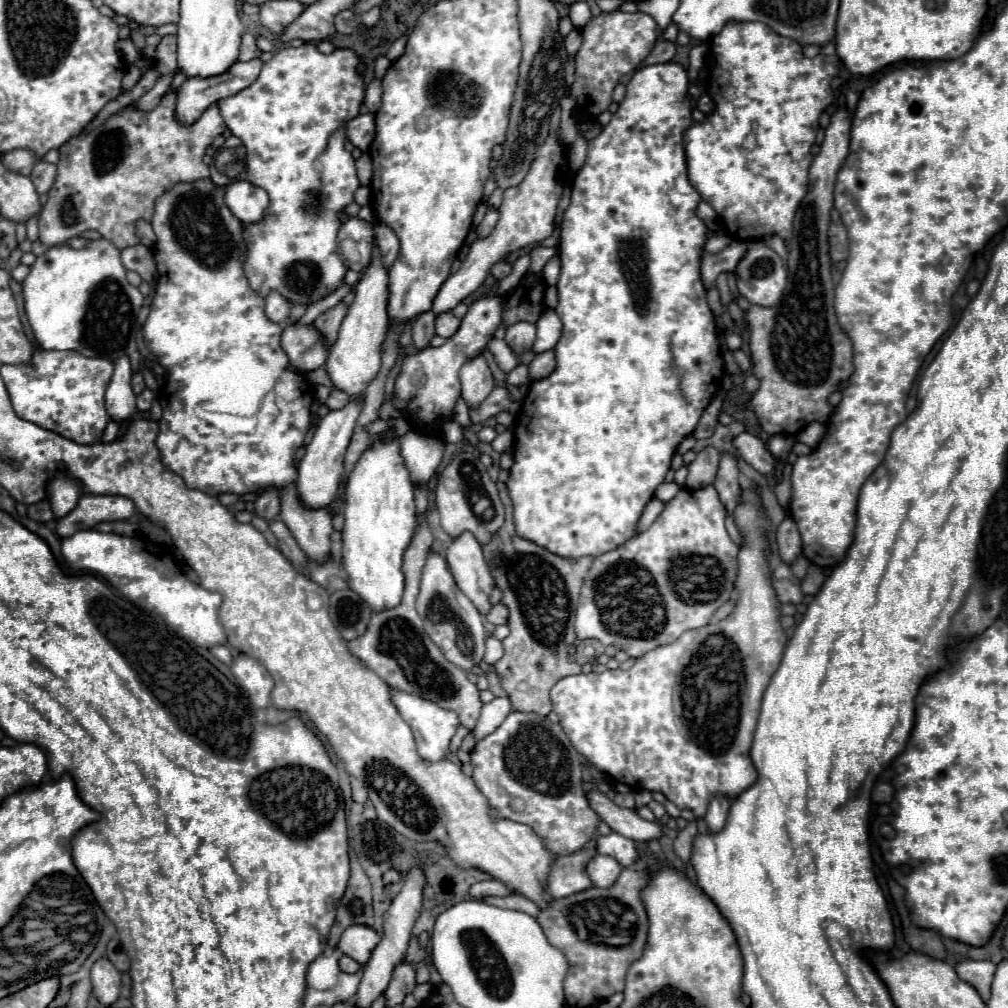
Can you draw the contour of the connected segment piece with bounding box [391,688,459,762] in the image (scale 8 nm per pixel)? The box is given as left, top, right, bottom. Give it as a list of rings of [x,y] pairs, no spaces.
[[[391,688],[391,700],[395,704],[395,708],[399,710],[399,714],[403,716],[403,720],[411,726],[415,742],[417,742],[417,752],[421,758],[425,760],[443,760],[449,754],[449,742],[459,726],[459,718],[457,712],[441,708],[437,702],[431,702],[419,694],[413,692],[405,692],[405,690],[397,690]]]

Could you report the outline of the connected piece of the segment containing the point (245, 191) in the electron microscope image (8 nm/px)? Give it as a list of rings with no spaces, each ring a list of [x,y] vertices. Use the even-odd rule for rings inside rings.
[[[243,180],[233,182],[225,188],[225,204],[229,204],[229,210],[243,224],[255,224],[263,220],[265,210],[269,206],[269,196],[263,188]]]

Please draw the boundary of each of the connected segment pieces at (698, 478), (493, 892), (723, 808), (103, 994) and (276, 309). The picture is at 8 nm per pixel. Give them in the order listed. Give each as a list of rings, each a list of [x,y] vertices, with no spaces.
[[[713,446],[703,448],[701,452],[697,452],[697,458],[687,466],[689,476],[687,476],[685,486],[689,490],[699,490],[699,488],[705,488],[705,486],[713,484],[717,468],[719,468],[719,458],[721,458],[721,454]]]
[[[483,880],[483,882],[475,882],[471,888],[469,888],[469,894],[473,898],[485,898],[485,896],[507,896],[511,894],[511,890],[501,884],[499,880]]]
[[[717,796],[717,798],[711,800],[711,804],[707,808],[707,814],[705,814],[705,822],[707,822],[711,834],[723,830],[725,822],[727,822],[729,806],[731,806],[731,800],[727,800],[725,796]]]
[[[99,958],[93,964],[91,982],[93,982],[93,994],[103,1006],[111,1006],[119,998],[121,974],[107,958]]]
[[[271,290],[265,300],[267,300],[265,314],[269,316],[269,320],[273,320],[273,322],[283,322],[283,320],[289,318],[289,312],[291,312],[291,306],[293,306],[293,304],[291,304],[285,296],[281,296],[277,290]]]

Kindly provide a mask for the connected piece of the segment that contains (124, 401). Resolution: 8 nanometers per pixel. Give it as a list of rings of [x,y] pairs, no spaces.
[[[123,356],[121,360],[115,362],[115,372],[107,386],[105,404],[107,404],[107,414],[115,422],[131,420],[131,416],[137,410],[135,394],[131,390],[131,364],[129,364],[127,356]]]

